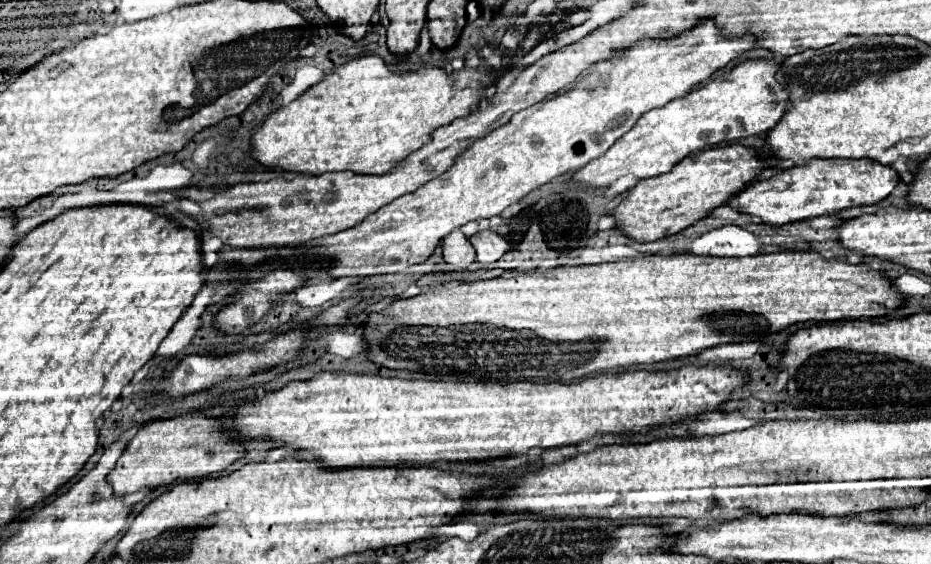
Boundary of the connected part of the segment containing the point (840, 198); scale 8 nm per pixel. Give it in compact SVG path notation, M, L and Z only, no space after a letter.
M812 159L804 167L792 167L774 175L772 179L760 179L748 185L734 199L730 199L730 205L762 219L762 223L786 225L848 207L880 203L894 191L898 183L900 177L890 165L882 165L870 159Z

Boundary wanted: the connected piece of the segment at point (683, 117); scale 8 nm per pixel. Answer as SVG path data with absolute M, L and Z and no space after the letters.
M744 61L688 95L648 111L626 135L622 135L622 139L614 143L614 147L610 147L610 151L606 151L606 155L576 171L574 181L592 187L608 187L624 175L636 175L638 179L656 177L668 173L692 153L770 131L784 117L790 103L790 93L776 81L776 73L778 61Z

